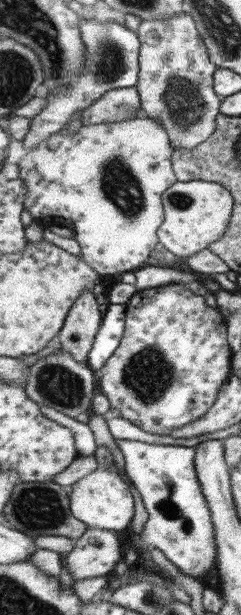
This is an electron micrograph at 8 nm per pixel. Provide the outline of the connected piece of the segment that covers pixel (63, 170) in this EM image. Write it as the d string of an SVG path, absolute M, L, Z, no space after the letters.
M145 113L142 116L132 117L132 119L118 123L83 126L73 135L67 130L60 131L60 133L50 136L48 141L40 143L38 147L28 150L20 158L20 162L18 162L18 180L26 180L28 189L25 210L29 210L39 223L65 225L76 233L75 240L81 247L82 259L90 264L92 268L95 268L96 272L99 272L101 275L118 274L118 272L134 272L136 269L141 269L147 265L146 260L152 256L152 250L159 243L159 230L160 226L163 226L166 215L166 208L163 205L163 195L171 186L179 182L172 164L174 151L175 149L172 147L168 130L164 129L160 121L152 120Z

